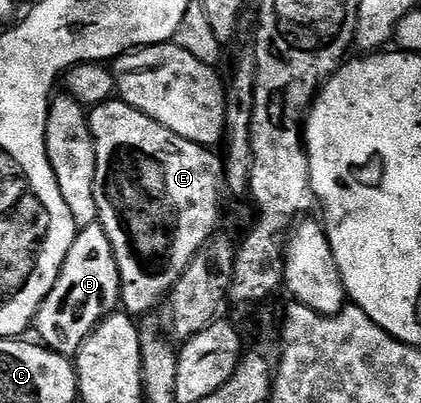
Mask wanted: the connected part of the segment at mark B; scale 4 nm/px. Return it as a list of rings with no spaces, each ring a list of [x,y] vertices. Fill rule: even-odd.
[[[89,224],[72,242],[72,250],[68,250],[68,258],[56,278],[56,286],[52,286],[52,294],[44,298],[38,308],[38,317],[32,321],[33,327],[38,327],[37,339],[53,352],[73,358],[94,327],[119,307],[121,299],[120,270],[108,242],[108,234],[104,234],[101,224]]]

